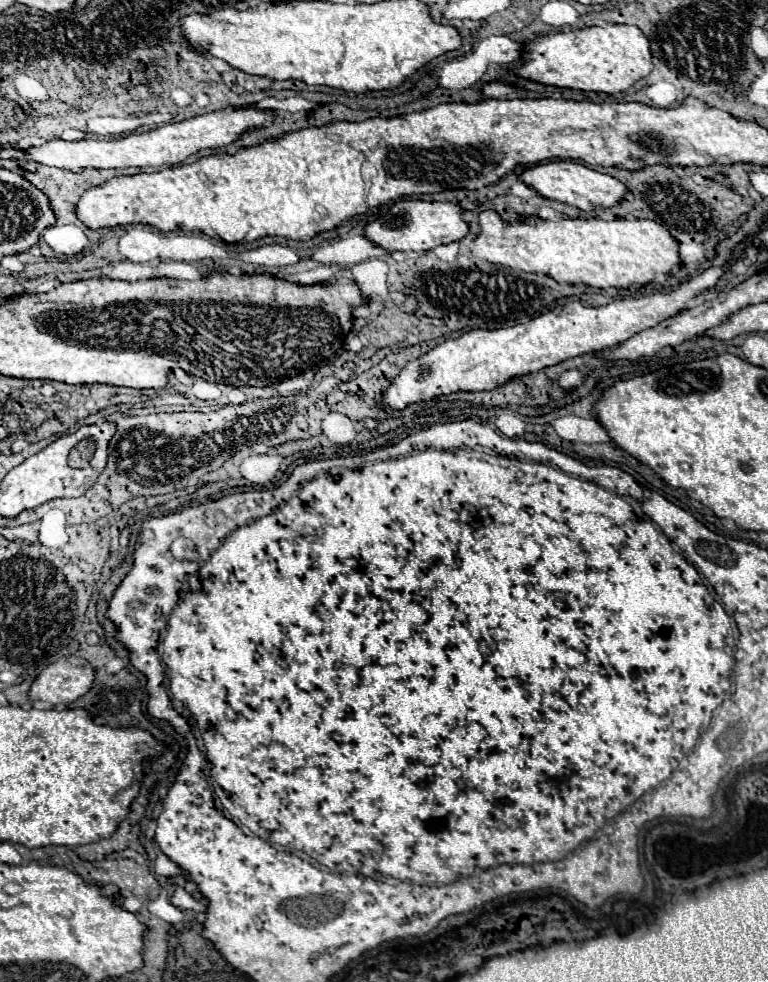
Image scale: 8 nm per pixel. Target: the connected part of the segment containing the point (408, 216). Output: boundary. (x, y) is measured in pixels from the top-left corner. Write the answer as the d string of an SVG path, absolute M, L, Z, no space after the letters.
M399 200L389 212L365 226L365 236L389 252L425 252L441 244L451 244L469 234L469 226L463 220L463 208L451 202L423 202L423 200Z

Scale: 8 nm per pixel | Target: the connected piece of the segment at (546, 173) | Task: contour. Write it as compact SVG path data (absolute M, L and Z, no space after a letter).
M555 160L555 162L531 166L521 174L521 180L527 186L535 188L541 196L551 198L551 200L559 200L563 204L575 206L575 208L585 210L585 212L589 212L589 208L617 206L623 200L623 196L627 194L627 186L623 182L619 182L617 178L613 178L609 174L595 172L579 162L565 162L565 160Z

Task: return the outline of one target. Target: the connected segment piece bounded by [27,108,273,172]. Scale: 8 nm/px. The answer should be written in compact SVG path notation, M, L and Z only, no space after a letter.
M225 108L219 112L193 116L183 122L171 122L161 128L155 128L147 134L131 134L121 140L51 140L43 146L31 148L27 152L29 160L55 166L55 168L67 168L67 170L83 170L83 168L125 168L125 166L163 166L163 164L179 164L189 154L195 154L203 148L219 148L227 146L233 140L237 140L247 128L261 128L269 126L273 122L271 112L265 110L241 110L241 108Z

